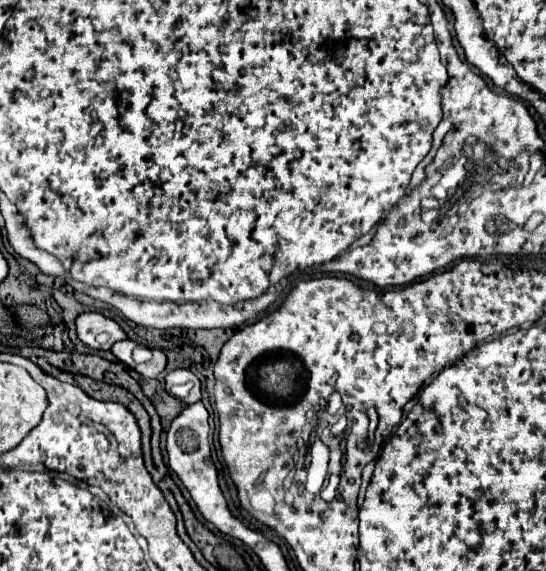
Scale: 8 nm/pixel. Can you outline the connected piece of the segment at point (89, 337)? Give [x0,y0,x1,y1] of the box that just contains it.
[75,313,127,349]

